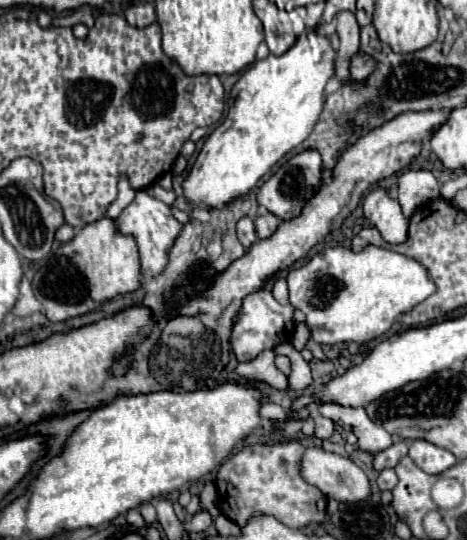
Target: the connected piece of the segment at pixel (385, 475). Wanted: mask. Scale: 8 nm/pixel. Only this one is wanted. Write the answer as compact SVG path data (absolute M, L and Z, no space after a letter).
M384 469L378 473L378 487L384 491L384 489L392 489L396 483L398 483L398 477L394 473L394 469Z

